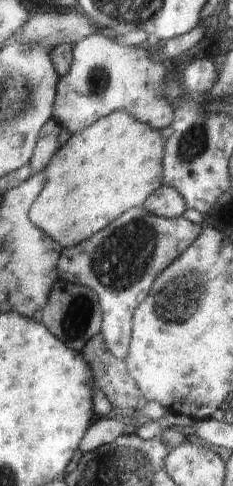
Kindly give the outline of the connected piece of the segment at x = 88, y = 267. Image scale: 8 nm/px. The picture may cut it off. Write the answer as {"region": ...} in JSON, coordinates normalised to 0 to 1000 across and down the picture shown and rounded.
{"region":[[[614,424],[575,426],[386,490],[258,521],[253,572],[373,588],[412,603],[438,636],[429,685],[502,741],[549,733],[567,652],[635,609],[657,576],[850,490],[867,467],[790,447],[682,447]]]}

